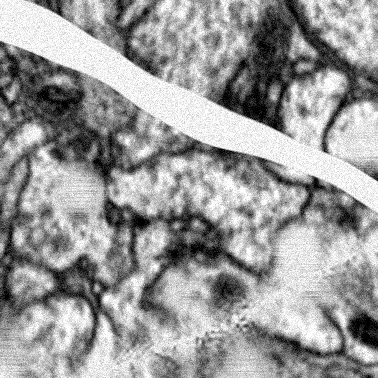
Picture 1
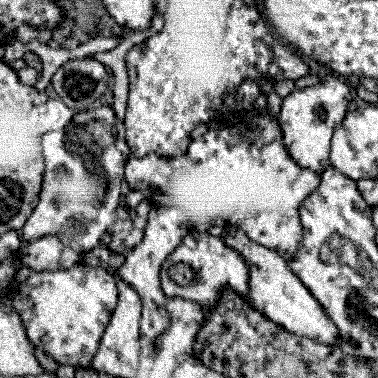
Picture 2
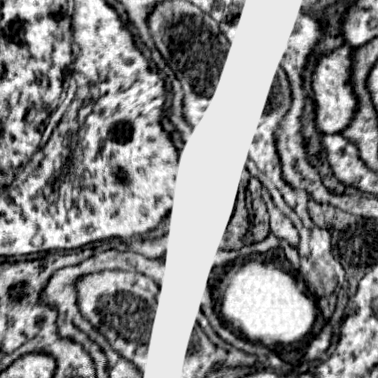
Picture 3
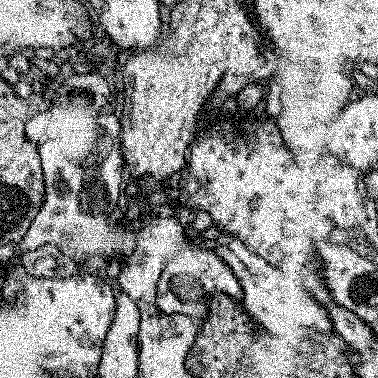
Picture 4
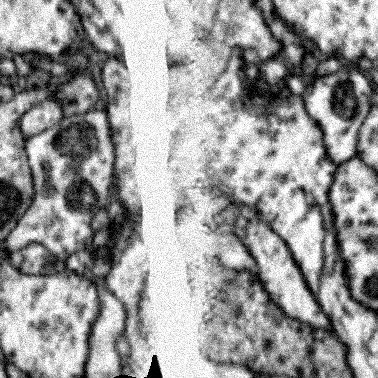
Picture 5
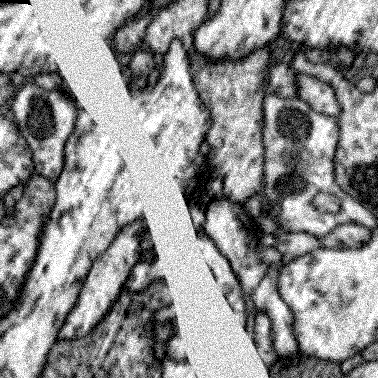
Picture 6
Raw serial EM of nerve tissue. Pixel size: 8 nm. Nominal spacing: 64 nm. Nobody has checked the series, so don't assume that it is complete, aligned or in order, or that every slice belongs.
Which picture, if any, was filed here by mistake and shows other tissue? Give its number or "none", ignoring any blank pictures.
3

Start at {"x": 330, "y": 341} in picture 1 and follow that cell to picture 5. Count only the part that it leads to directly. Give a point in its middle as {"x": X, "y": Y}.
{"x": 282, "y": 278}

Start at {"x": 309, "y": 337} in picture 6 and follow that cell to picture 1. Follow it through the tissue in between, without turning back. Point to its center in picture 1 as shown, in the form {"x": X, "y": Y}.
{"x": 46, "y": 340}

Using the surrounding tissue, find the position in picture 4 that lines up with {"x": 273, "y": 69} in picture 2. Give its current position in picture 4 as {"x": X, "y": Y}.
{"x": 271, "y": 79}

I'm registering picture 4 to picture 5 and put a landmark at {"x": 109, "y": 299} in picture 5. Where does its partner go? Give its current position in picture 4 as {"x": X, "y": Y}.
{"x": 125, "y": 300}

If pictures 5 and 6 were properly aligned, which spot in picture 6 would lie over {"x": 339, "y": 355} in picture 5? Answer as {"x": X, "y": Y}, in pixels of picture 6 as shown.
{"x": 38, "y": 370}

